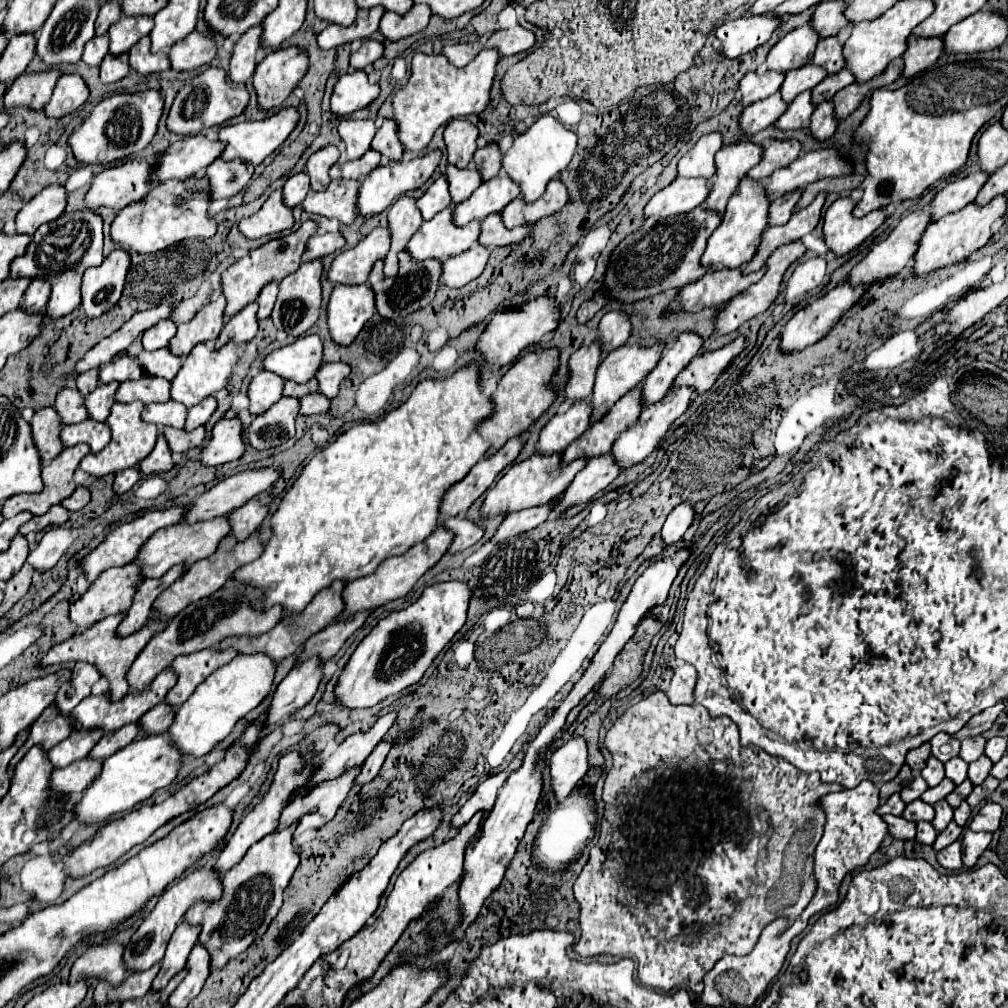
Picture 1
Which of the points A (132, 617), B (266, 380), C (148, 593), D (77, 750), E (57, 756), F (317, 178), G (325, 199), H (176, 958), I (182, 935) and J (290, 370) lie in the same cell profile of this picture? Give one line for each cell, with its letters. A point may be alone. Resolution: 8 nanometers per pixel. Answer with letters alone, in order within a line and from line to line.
A C
B
D E
F
G
H I
J

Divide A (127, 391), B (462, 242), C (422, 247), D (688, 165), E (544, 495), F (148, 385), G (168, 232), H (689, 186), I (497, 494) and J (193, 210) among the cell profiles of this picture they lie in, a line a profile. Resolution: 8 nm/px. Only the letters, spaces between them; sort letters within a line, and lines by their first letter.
A F
B C
D
E I
G J
H

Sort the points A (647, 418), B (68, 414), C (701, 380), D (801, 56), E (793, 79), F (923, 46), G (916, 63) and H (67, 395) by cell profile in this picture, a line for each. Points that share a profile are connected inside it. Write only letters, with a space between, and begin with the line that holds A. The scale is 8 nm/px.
A
B H
C
D
E
F G

